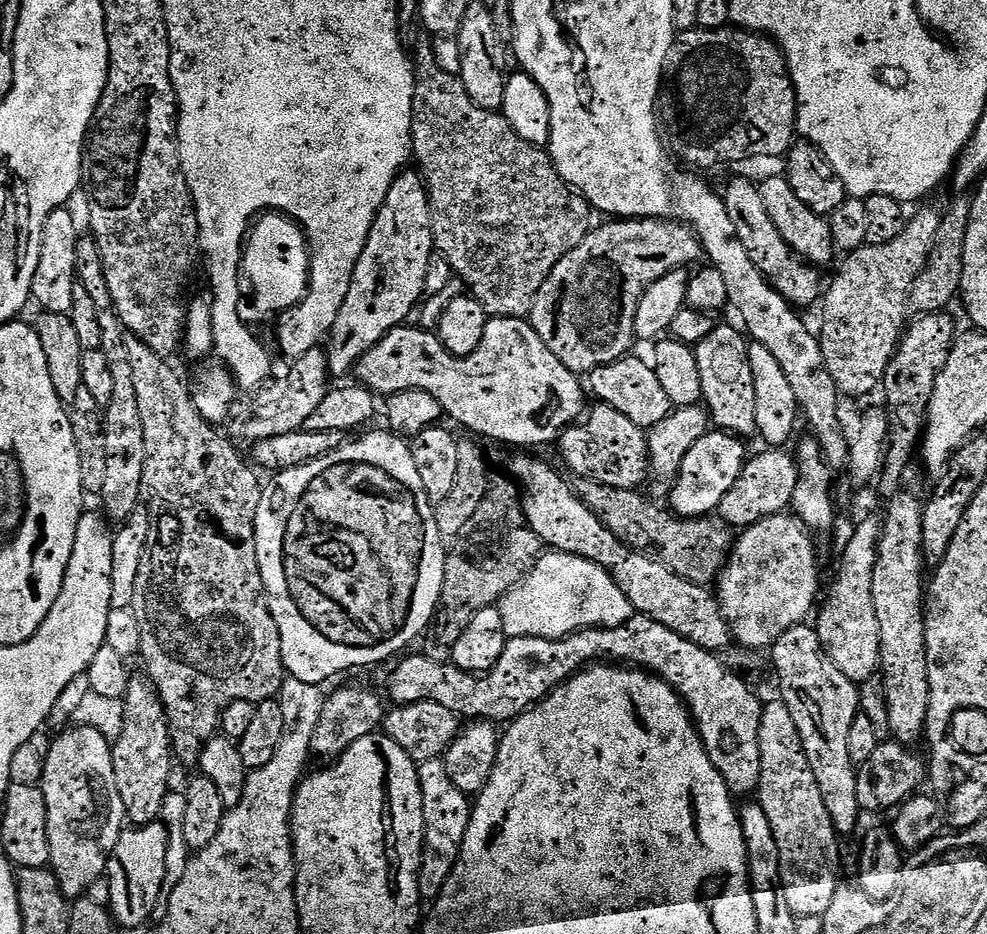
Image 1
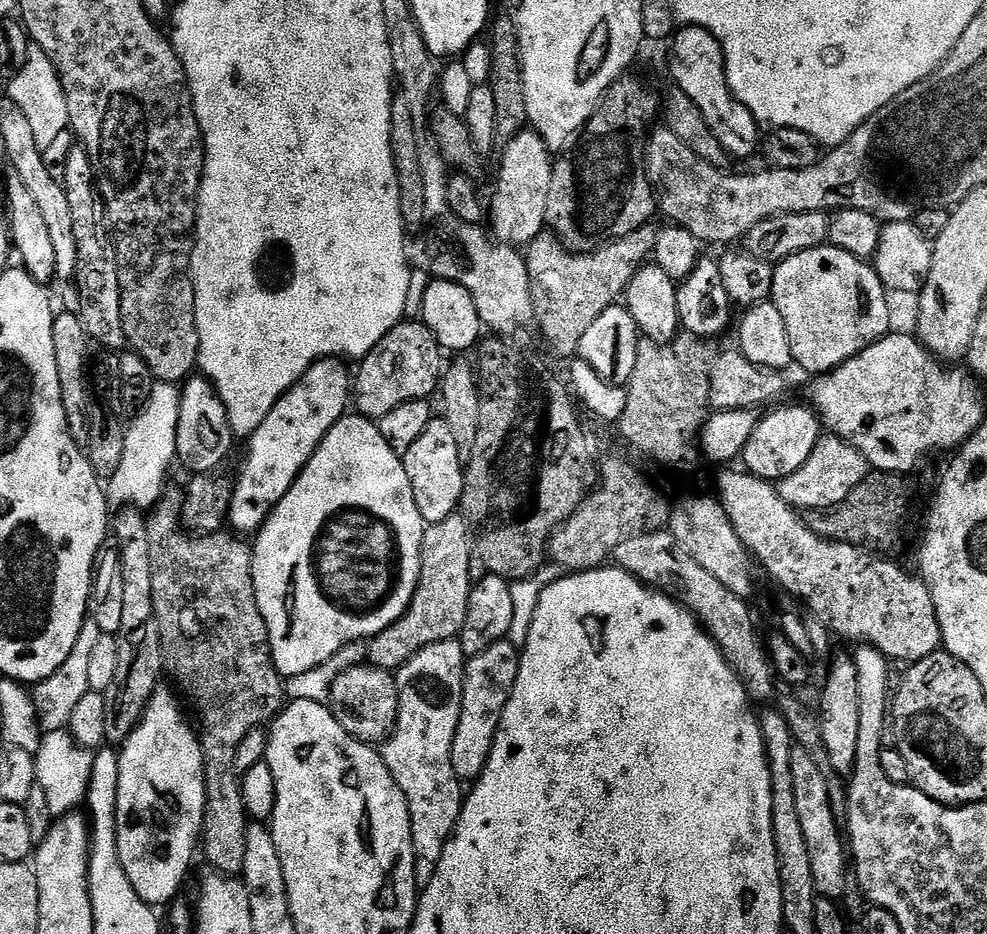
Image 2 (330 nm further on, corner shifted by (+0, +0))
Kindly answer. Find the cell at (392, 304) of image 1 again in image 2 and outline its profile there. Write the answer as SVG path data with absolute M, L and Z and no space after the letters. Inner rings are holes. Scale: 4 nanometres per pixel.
M333 357L313 363L306 374L283 393L263 422L248 438L246 456L234 484L234 490L230 492L226 510L229 525L232 524L235 531L242 534L249 532L250 534L259 529L275 508L276 502L289 492L290 486L316 452L322 438L345 415L347 411L346 402L348 400L349 403L350 400L350 388L349 385L347 388L346 385L341 384L344 376L338 370L338 364L339 361Z

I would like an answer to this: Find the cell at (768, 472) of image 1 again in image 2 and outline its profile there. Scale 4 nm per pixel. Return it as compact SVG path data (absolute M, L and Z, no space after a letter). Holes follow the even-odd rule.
M830 434L817 440L810 458L806 458L806 462L802 462L802 466L798 466L798 470L794 470L794 474L779 481L778 491L781 499L791 508L831 510L837 504L841 504L864 481L867 472L868 467L864 462L864 457L844 440L839 440L837 436Z

